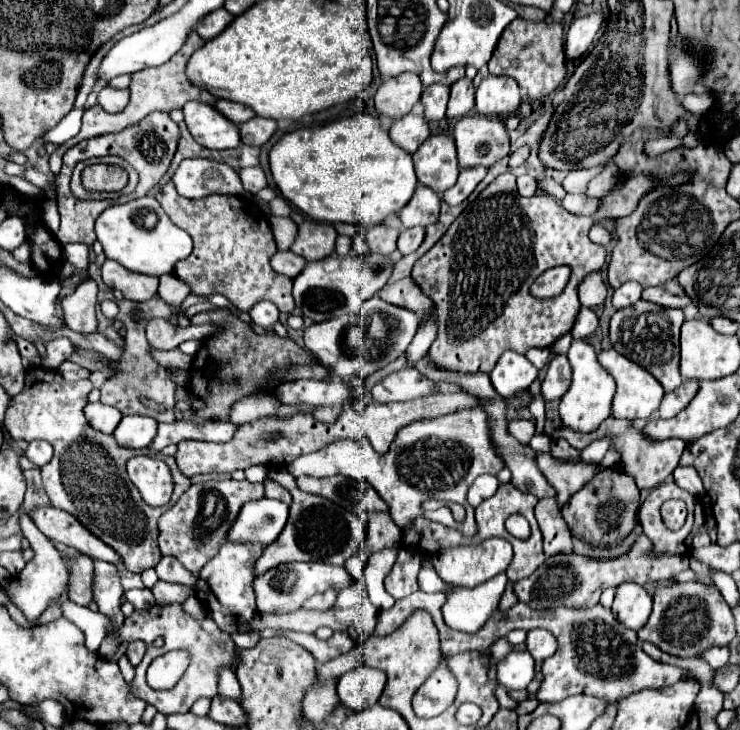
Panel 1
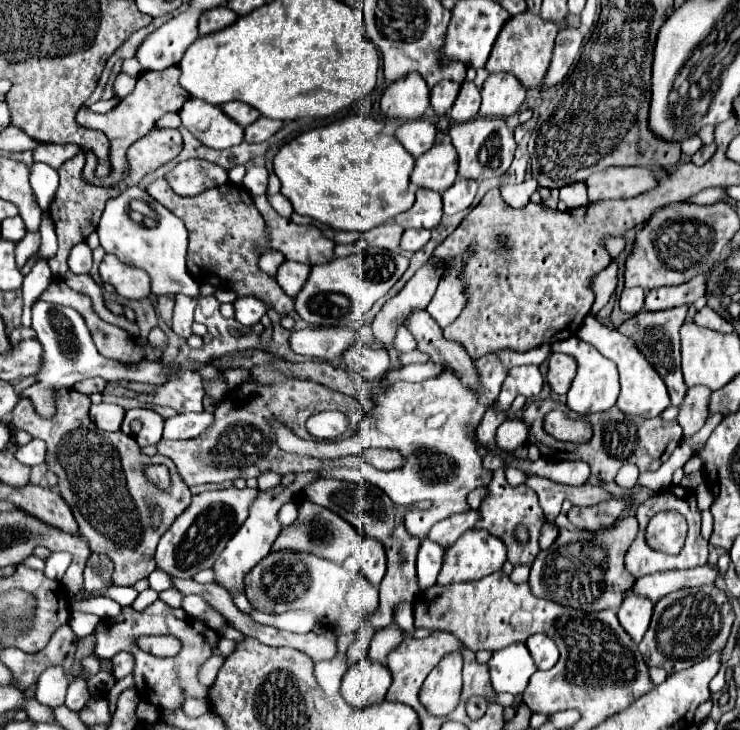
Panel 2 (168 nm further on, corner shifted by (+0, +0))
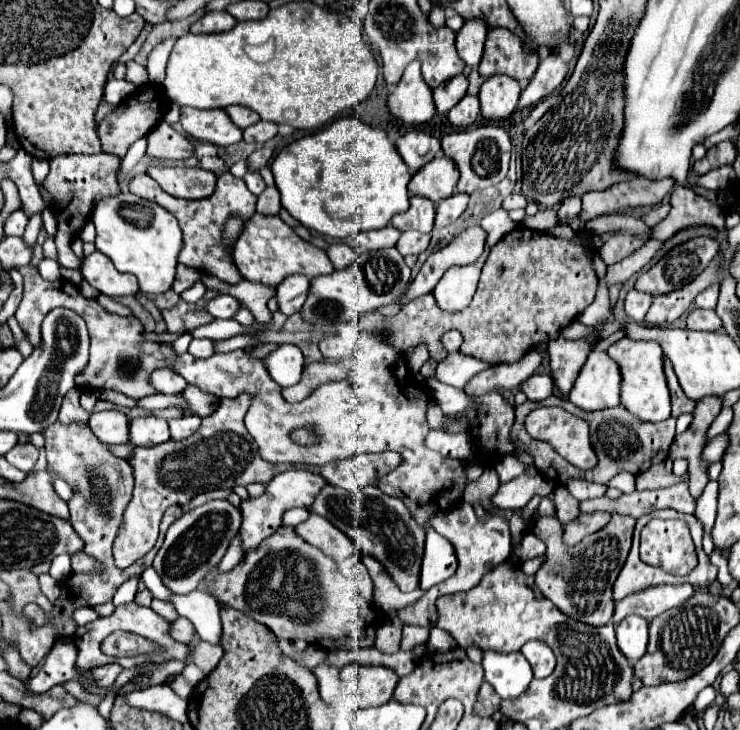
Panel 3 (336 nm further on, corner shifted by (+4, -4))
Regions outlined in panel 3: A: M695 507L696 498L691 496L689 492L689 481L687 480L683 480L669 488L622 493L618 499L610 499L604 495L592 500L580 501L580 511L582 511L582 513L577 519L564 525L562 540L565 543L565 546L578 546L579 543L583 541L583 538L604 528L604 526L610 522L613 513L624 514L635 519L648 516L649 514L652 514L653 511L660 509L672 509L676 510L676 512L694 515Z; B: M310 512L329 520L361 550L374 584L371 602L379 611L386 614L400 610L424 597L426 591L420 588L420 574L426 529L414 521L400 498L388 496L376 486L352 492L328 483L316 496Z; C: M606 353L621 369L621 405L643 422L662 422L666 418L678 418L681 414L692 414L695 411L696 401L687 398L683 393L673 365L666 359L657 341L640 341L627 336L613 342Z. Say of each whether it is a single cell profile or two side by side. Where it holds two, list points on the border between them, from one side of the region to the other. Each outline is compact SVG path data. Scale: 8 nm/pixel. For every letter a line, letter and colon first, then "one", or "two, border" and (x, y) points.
A: two, border (582, 513), (604, 510), (611, 514)
B: two, border (364, 556), (368, 554), (375, 557), (403, 592), (410, 592), (419, 588)
C: two, border (666, 359), (663, 363), (663, 368), (669, 390), (672, 416)

